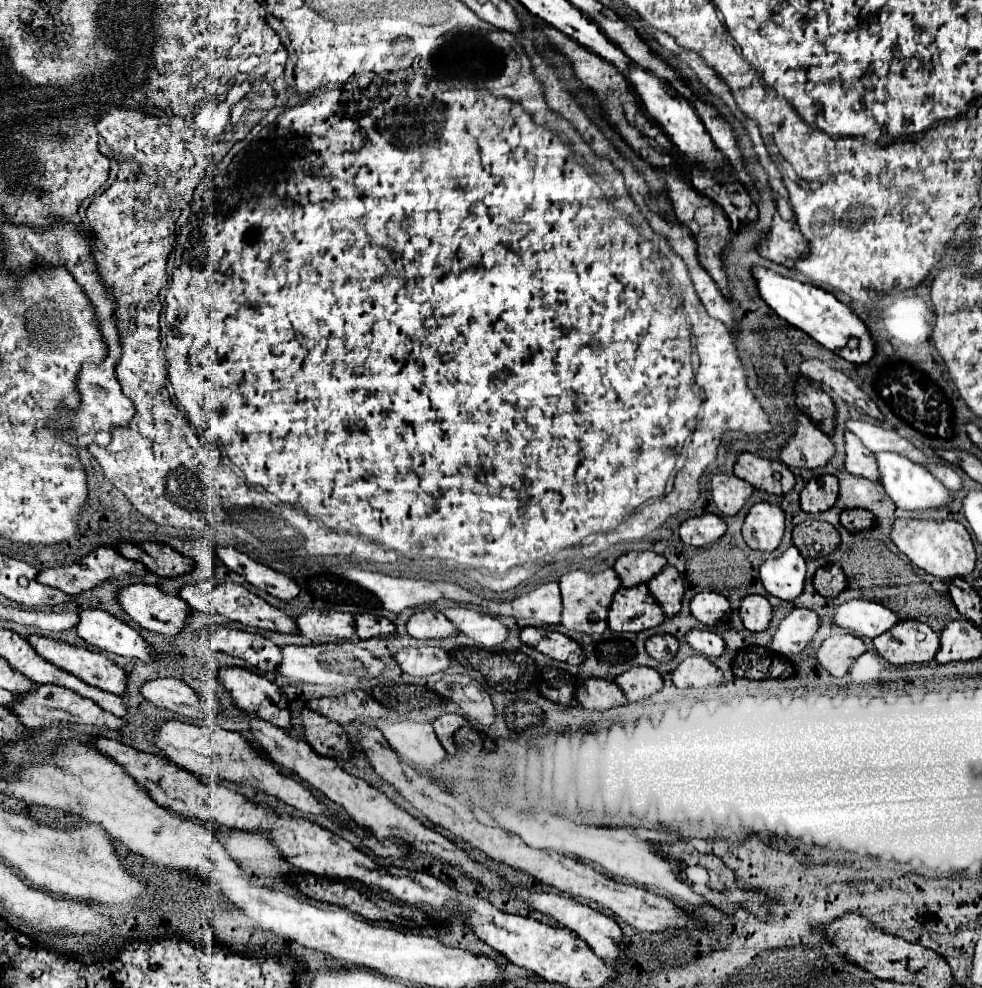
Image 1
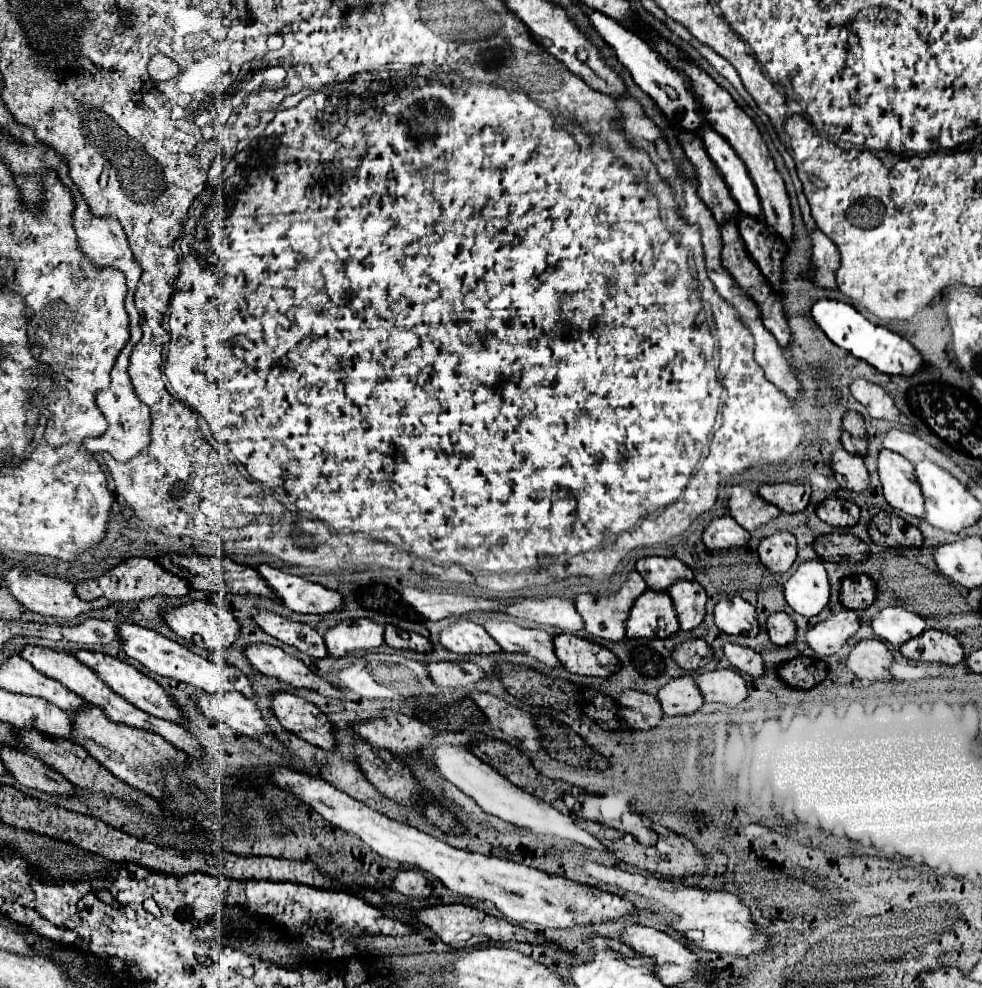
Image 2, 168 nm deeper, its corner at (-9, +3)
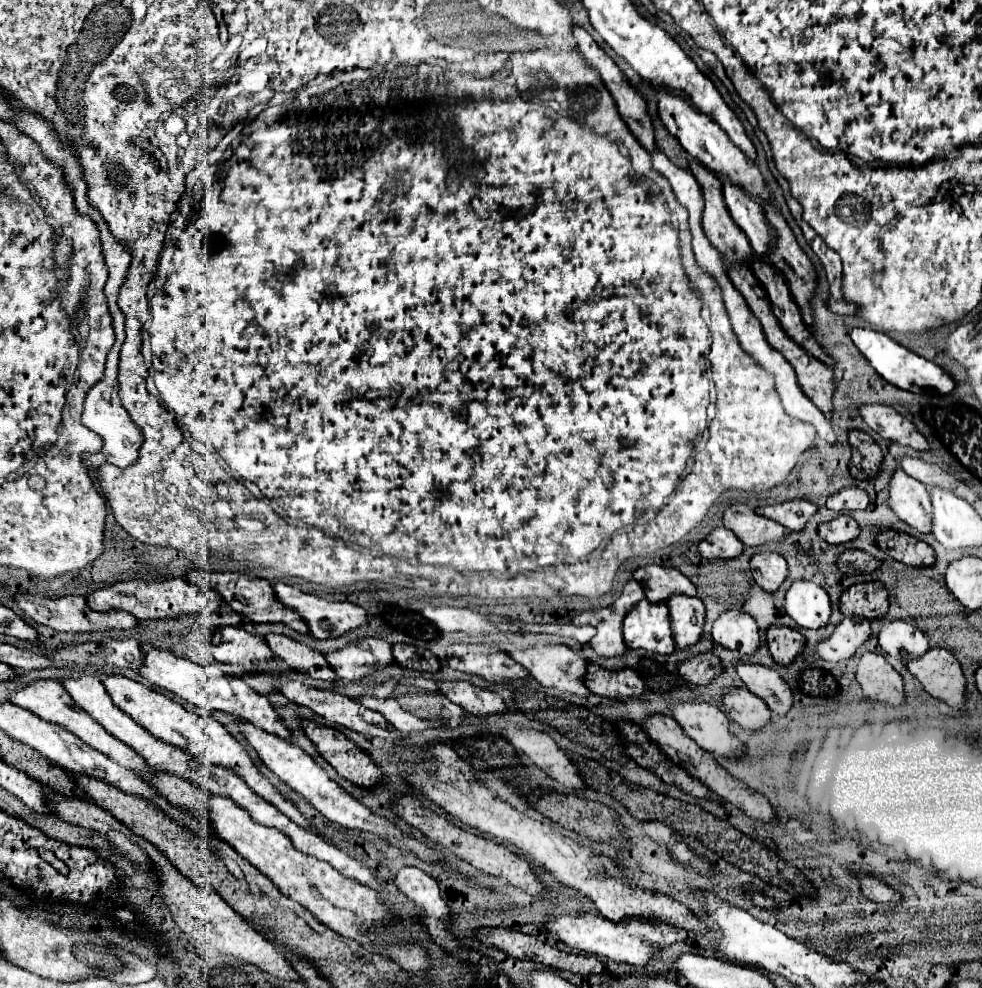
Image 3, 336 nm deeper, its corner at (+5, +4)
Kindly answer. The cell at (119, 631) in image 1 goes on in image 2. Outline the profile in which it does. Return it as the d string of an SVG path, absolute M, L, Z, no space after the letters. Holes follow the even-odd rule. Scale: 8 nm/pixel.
M118 624L118 630L120 630L120 640L122 640L124 652L130 658L138 660L144 668L148 668L154 674L174 678L178 682L186 682L194 688L200 688L200 690L208 692L208 694L226 694L226 692L236 690L236 692L244 694L246 698L254 696L254 688L252 688L250 680L238 668L234 668L230 664L214 664L210 660L204 660L202 656L190 652L182 644L178 644L174 640L168 640L168 638L160 636L158 632L136 626L136 624Z

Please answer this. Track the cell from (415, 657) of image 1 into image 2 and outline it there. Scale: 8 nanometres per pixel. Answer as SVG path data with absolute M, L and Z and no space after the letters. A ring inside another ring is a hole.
M436 662L436 664L428 664L426 668L434 684L440 688L464 688L466 690L486 678L486 672L472 662L462 662L462 666L452 664L452 662Z

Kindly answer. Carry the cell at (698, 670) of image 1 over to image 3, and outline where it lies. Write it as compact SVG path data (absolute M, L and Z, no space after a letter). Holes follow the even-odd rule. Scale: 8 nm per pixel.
M744 687L726 689L722 693L722 705L728 709L730 719L740 723L744 729L762 729L770 719L768 705Z

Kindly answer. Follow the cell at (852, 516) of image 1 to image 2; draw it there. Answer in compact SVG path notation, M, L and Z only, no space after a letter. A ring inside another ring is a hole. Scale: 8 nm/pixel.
M886 514L886 530L880 530L874 522L868 528L872 542L888 548L920 548L924 546L924 536L916 526L906 524L902 518L894 514Z

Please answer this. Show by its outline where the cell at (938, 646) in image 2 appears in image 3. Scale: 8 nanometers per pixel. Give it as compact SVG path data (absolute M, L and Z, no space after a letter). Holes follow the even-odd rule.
M928 649L920 659L908 659L904 655L902 661L930 695L940 697L952 707L964 707L966 681L958 659L948 649Z

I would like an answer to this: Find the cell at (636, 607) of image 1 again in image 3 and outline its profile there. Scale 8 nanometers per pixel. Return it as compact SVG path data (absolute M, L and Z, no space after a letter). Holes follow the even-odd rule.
M642 599L624 617L624 643L630 649L646 649L652 653L672 653L676 649L670 629L670 615L664 603L648 603Z

